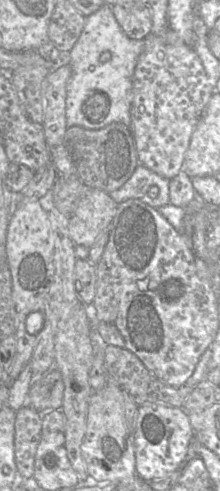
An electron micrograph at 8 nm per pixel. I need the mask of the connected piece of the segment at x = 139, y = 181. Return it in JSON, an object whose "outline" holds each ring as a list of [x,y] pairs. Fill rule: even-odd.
{"outline":[[[139,164],[127,182],[119,189],[109,193],[117,203],[128,199],[139,199],[152,208],[158,209],[170,203],[169,182],[167,178],[151,171],[143,164]],[[151,186],[160,190],[157,198],[149,198],[147,191]]]}

